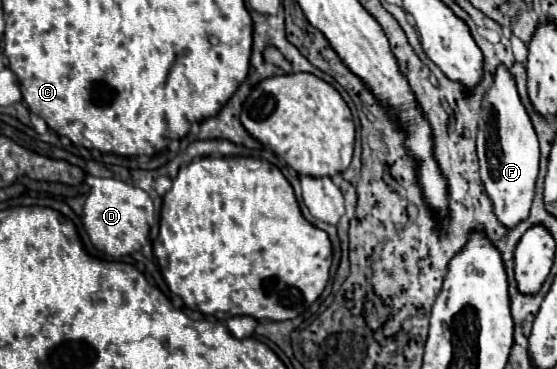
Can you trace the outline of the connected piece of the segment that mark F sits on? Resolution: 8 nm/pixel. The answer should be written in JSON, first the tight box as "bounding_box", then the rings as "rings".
{"bounding_box":[477,64,539,226],"rings":[[[499,64],[493,74],[493,84],[483,96],[481,120],[477,132],[477,156],[481,166],[481,180],[489,198],[493,200],[495,214],[505,226],[515,226],[527,218],[535,180],[539,170],[539,142],[531,118],[519,98],[515,76],[505,64]]]}

